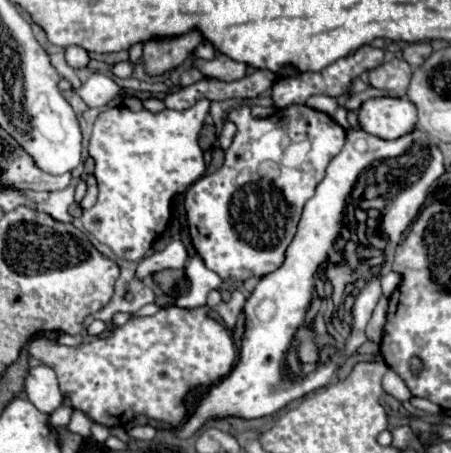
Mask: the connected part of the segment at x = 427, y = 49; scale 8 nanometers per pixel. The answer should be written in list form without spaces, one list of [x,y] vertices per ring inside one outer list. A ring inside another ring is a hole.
[[[410,43],[404,47],[404,59],[412,65],[412,67],[420,67],[420,63],[424,63],[424,59],[432,53],[432,45],[430,43]]]

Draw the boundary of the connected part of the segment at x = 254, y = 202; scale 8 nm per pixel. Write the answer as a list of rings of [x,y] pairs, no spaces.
[[[242,105],[232,109],[228,119],[238,127],[234,143],[226,151],[224,165],[212,175],[198,179],[186,191],[186,213],[192,243],[206,267],[222,279],[232,277],[244,281],[248,277],[264,277],[284,263],[284,253],[296,235],[304,203],[314,195],[316,185],[324,179],[328,163],[344,147],[346,131],[330,115],[306,105],[278,109],[264,119],[254,119],[250,107]]]

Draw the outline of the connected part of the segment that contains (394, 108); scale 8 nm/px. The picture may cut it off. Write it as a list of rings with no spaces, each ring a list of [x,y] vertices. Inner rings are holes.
[[[376,97],[358,109],[360,127],[380,139],[398,139],[416,129],[416,107],[408,99]]]

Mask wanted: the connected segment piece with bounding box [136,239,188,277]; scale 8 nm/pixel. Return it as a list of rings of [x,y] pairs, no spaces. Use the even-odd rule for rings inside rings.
[[[172,239],[168,247],[160,253],[152,253],[150,257],[144,257],[136,269],[136,277],[148,277],[162,269],[182,269],[186,265],[188,251],[180,239]]]

